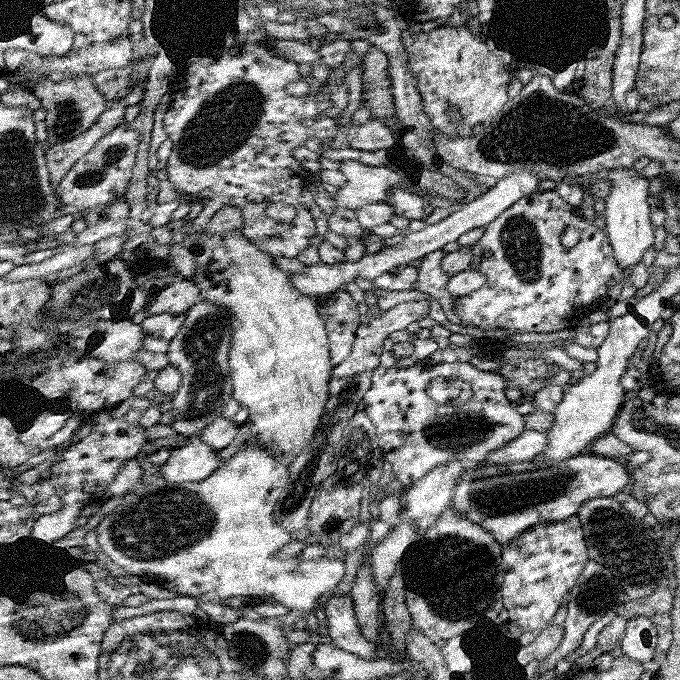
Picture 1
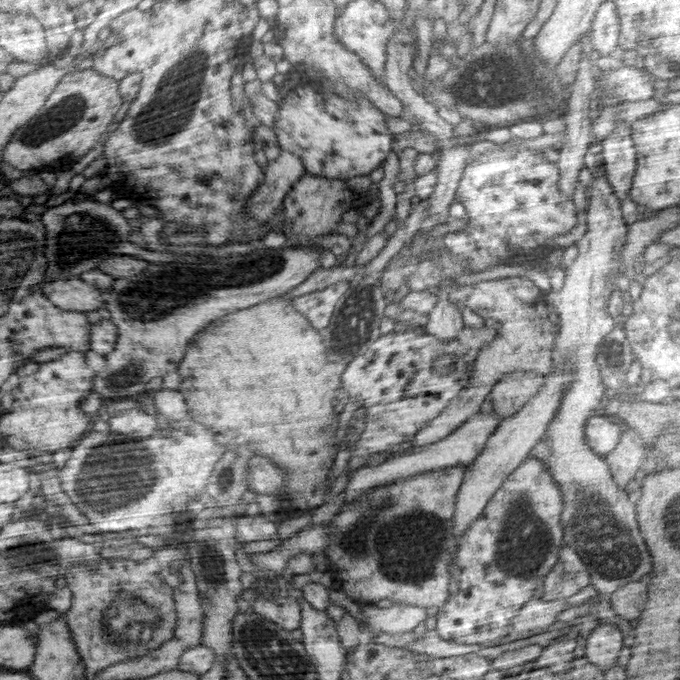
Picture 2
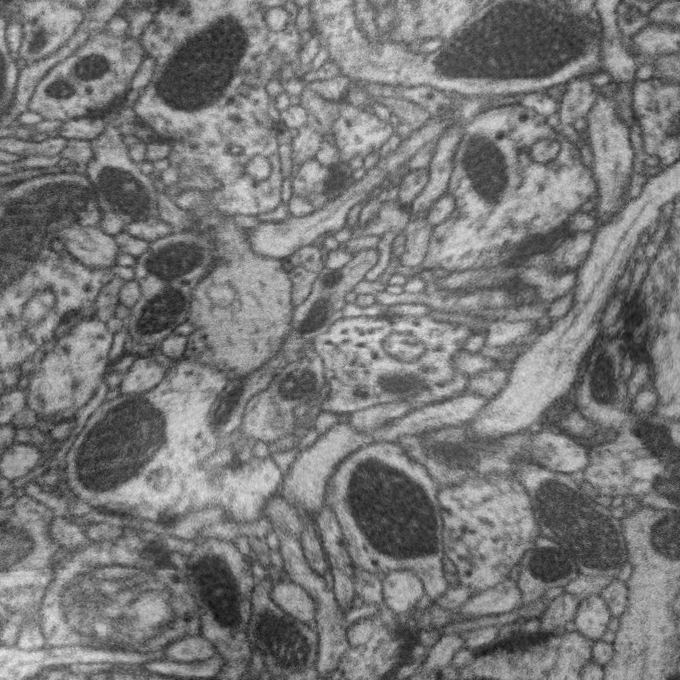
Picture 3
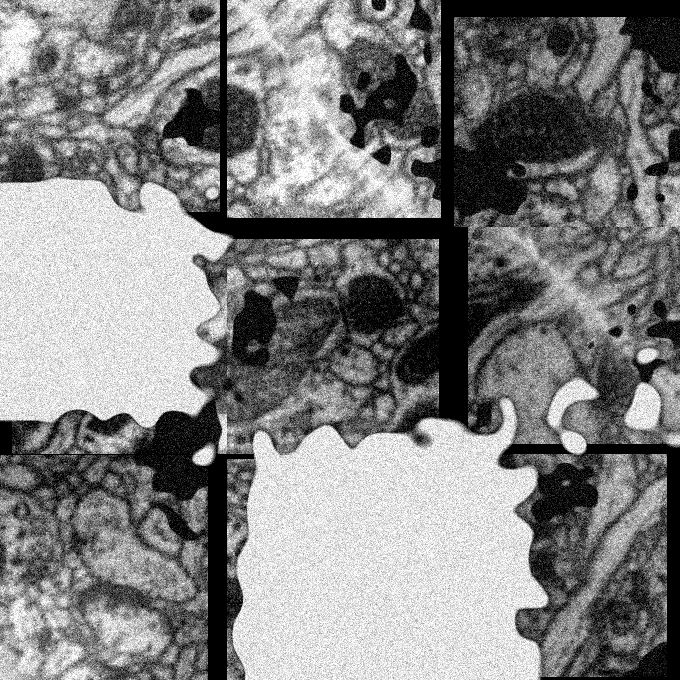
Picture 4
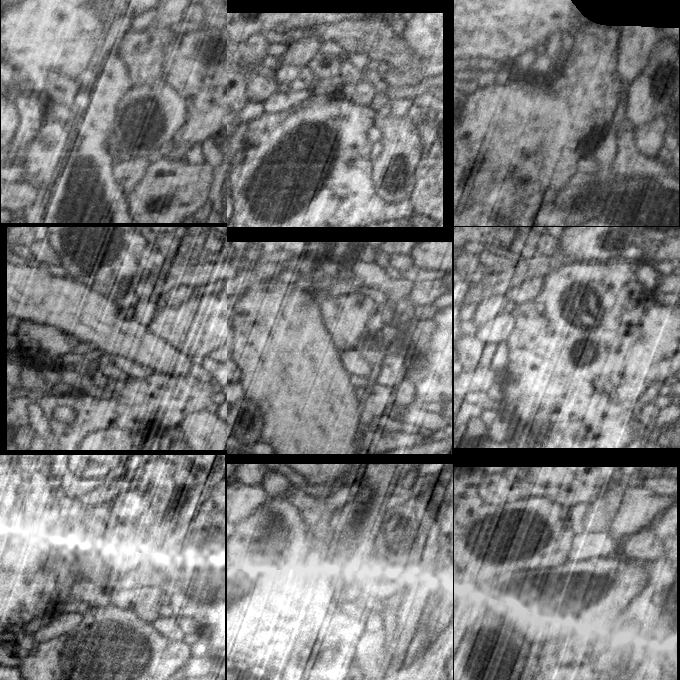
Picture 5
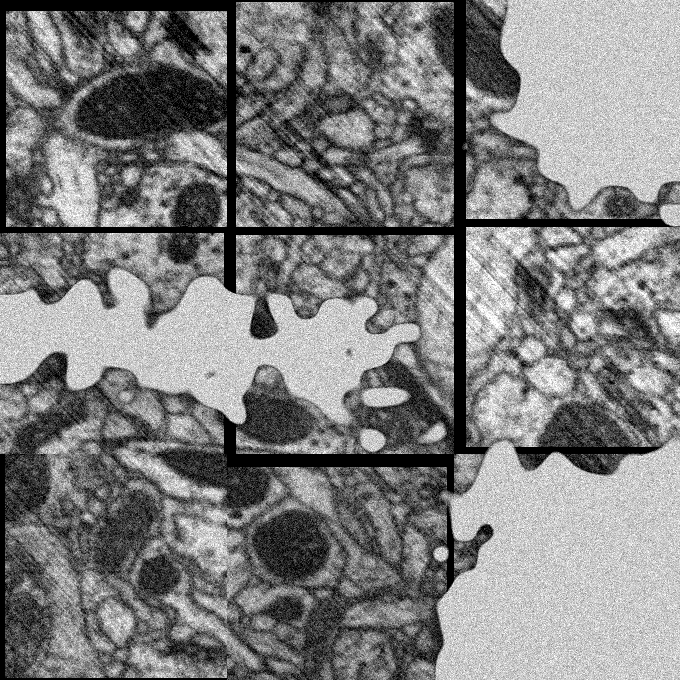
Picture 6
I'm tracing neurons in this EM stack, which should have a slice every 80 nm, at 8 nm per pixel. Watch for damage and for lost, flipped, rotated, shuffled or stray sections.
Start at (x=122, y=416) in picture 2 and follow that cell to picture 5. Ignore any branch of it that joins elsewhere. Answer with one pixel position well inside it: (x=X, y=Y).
(x=235, y=502)

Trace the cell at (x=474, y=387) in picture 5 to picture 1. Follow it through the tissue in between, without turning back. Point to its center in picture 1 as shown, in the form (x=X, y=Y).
(x=350, y=382)

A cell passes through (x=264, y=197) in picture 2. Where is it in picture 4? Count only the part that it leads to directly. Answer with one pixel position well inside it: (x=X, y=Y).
(x=67, y=653)

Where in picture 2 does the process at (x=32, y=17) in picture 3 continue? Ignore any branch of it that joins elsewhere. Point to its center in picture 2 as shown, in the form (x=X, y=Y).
(x=30, y=93)

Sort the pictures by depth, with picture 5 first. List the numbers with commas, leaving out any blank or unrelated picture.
5, 6, 1, 3, 4, 2

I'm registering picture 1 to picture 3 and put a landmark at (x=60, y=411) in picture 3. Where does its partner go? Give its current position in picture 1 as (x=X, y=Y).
(x=82, y=491)

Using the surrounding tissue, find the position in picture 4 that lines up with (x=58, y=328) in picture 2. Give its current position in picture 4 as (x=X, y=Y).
(x=345, y=406)

